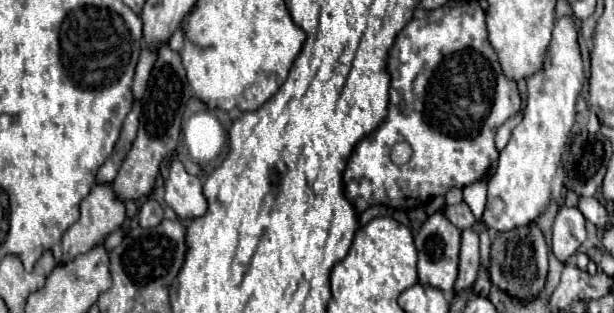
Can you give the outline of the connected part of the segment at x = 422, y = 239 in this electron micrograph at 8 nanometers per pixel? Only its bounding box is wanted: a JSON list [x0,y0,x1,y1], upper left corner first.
[416,214,460,294]

